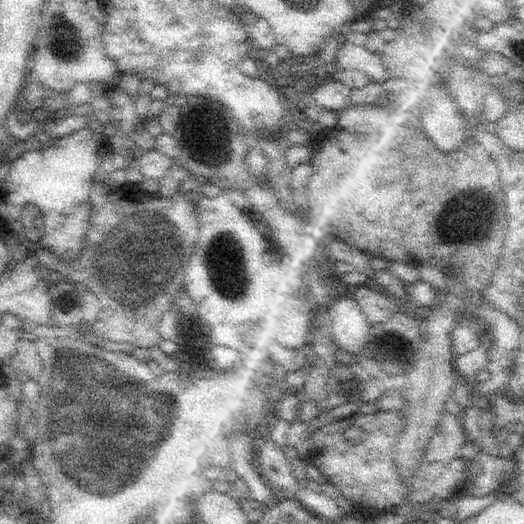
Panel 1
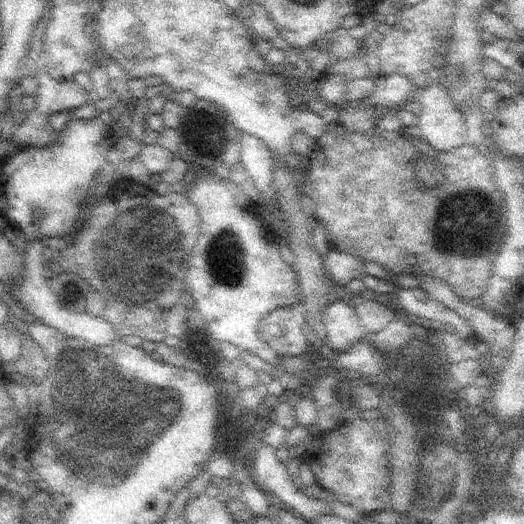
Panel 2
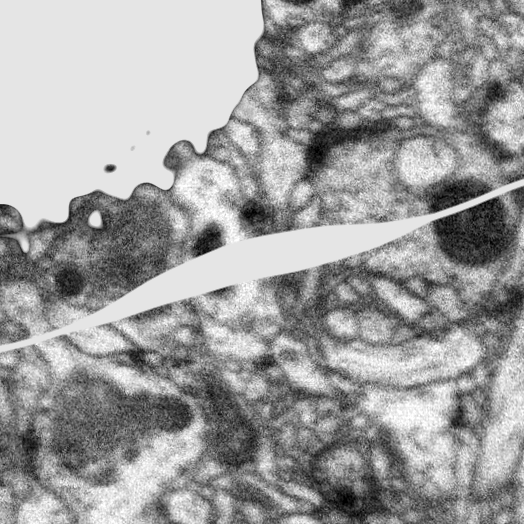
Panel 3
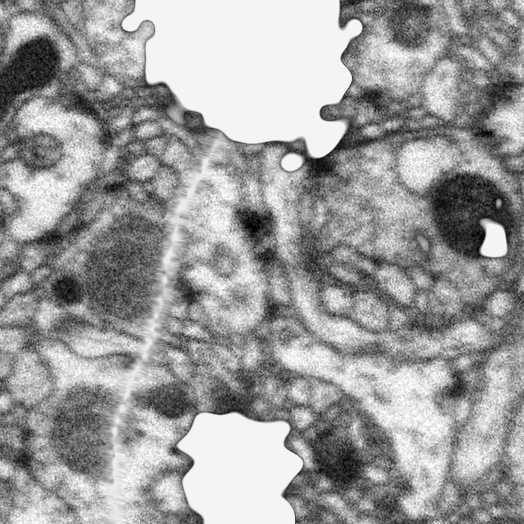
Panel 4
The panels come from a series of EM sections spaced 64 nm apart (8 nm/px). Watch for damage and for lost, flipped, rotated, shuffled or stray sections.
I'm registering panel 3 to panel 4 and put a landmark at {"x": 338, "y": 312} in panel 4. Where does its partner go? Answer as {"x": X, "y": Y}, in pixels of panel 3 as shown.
{"x": 340, "y": 332}

